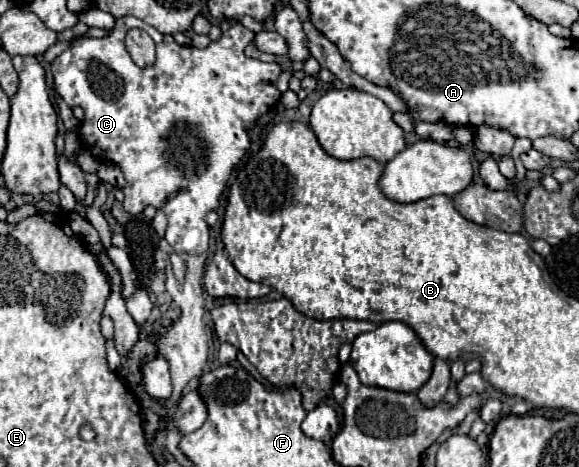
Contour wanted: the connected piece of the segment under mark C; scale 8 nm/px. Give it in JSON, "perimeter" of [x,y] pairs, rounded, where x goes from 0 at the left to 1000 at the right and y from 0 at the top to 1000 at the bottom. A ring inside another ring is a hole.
{"perimeter":[[[214,34],[200,43],[200,56],[187,77],[131,81],[111,116],[90,128],[93,193],[121,231],[145,231],[145,261],[138,274],[142,308],[155,313],[159,330],[166,330],[169,343],[207,355],[218,381],[214,450],[231,463],[242,458],[242,450],[249,450],[249,441],[256,437],[280,450],[287,445],[287,433],[294,424],[294,458],[287,458],[287,518],[304,540],[349,544],[359,535],[363,488],[356,480],[356,458],[380,441],[380,424],[401,364],[432,317],[432,283],[442,270],[442,257],[484,214],[477,171],[487,146],[477,133],[463,137],[421,116],[421,103],[428,99],[428,86],[435,86],[435,77],[439,69],[408,47],[394,64],[387,64],[380,86],[363,90],[363,99],[356,103],[311,99],[297,77],[276,73],[242,39]],[[228,60],[252,64],[266,86],[269,133],[263,146],[238,146],[218,111],[214,77]],[[311,261],[318,261],[321,270],[339,270],[335,308],[332,296],[304,296],[301,287],[294,291],[294,278],[301,278],[301,270]]]}

